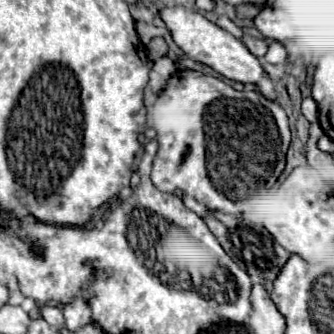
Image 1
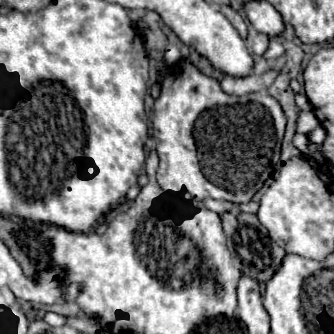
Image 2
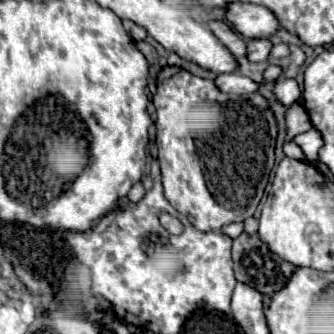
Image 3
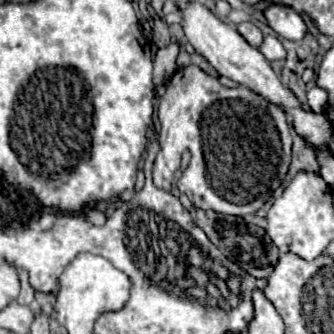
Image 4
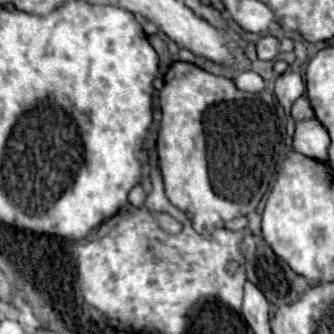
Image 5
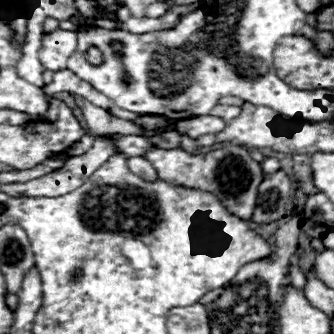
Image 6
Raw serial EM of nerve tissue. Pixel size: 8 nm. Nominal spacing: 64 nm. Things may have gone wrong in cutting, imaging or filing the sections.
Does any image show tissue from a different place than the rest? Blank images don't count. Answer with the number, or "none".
6

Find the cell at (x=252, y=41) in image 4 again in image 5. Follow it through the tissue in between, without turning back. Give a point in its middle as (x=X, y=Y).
(x=269, y=48)

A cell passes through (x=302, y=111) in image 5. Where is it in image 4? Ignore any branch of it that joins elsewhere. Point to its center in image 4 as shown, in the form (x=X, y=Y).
(x=330, y=170)

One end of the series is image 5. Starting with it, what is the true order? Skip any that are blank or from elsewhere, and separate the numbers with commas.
5, 3, 2, 1, 4

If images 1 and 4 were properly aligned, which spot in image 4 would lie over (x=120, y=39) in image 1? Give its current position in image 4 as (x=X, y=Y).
(x=125, y=35)

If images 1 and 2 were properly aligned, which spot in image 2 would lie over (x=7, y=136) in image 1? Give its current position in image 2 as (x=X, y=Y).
(x=9, y=133)

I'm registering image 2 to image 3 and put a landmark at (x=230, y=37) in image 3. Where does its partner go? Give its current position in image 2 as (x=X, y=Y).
(x=238, y=27)

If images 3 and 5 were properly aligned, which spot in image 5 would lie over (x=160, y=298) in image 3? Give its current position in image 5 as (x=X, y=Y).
(x=161, y=301)

